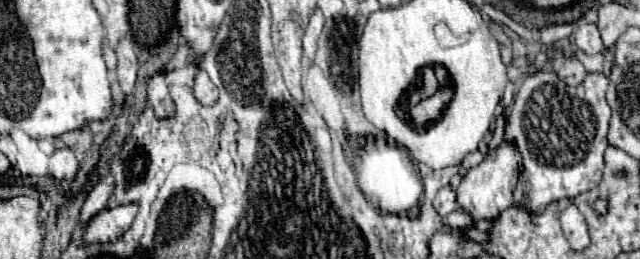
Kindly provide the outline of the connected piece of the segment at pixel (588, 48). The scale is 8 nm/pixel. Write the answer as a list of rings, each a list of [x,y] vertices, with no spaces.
[[[580,25],[578,31],[576,31],[576,35],[574,35],[574,39],[576,39],[576,45],[586,55],[594,55],[594,53],[600,53],[604,49],[596,25]]]

